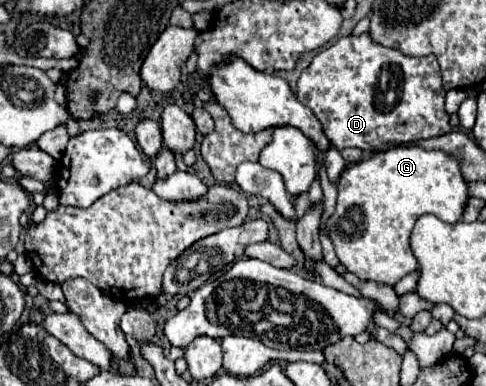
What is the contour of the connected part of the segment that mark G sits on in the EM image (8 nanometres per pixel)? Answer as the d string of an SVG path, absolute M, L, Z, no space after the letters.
M418 145L394 147L384 153L374 153L360 163L354 163L344 169L338 181L338 203L334 215L328 219L328 235L334 241L338 259L346 265L350 273L360 279L378 281L386 285L396 285L404 275L418 269L416 255L410 247L412 225L426 215L432 213L442 221L460 221L464 213L464 205L468 203L468 183L460 173L458 161L444 151L426 151Z

